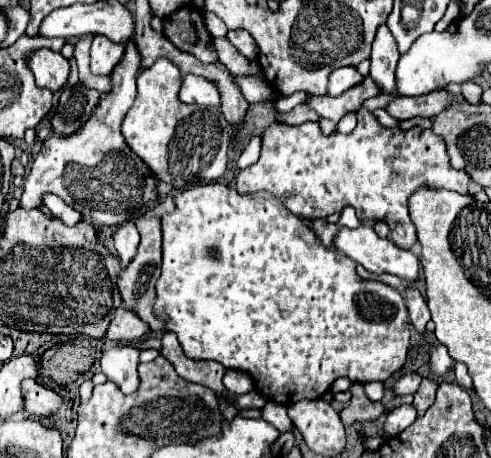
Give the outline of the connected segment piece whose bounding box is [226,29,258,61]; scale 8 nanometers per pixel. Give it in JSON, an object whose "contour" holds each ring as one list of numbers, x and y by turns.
{"contour":[[228,31,228,41,246,57,248,60,253,61,257,58,257,45,253,37,248,31]]}

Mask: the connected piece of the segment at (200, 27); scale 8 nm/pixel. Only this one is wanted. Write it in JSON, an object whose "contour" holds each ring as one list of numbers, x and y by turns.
{"contour":[[184,5,178,11,162,19,164,37,172,41,180,51,192,53,202,63,218,61,218,53,212,51,212,37,208,35,202,19,202,11,192,5]]}

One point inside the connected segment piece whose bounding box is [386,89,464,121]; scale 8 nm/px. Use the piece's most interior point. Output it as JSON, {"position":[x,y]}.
{"position":[401,108]}

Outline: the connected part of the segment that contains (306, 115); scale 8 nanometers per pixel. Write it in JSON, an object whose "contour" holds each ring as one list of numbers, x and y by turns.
{"contour":[[296,105,288,113,276,111,276,121,284,123,284,125,298,125,298,123,304,123,304,121,318,121,318,119,320,119,320,115,316,115,316,111,312,111,308,105]]}

